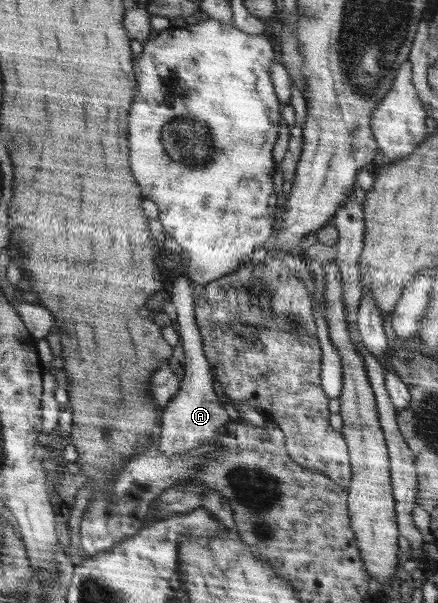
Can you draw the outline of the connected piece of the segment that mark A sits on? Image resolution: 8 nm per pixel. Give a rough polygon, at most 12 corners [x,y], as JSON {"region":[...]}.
{"region":[[170,281],[185,375],[161,411],[158,454],[180,457],[231,422],[195,319],[196,284]]}

